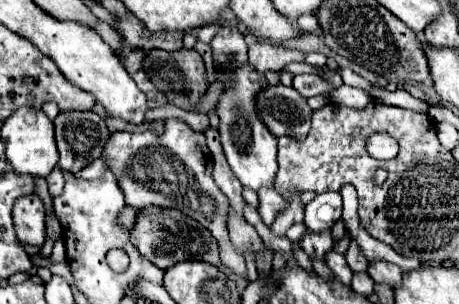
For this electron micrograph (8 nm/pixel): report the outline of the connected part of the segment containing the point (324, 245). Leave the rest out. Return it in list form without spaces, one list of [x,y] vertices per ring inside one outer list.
[[[330,229],[326,231],[320,231],[320,233],[314,233],[314,231],[306,231],[300,239],[300,245],[302,249],[310,255],[310,257],[324,257],[332,247],[334,247],[334,239],[332,239],[332,233]]]

